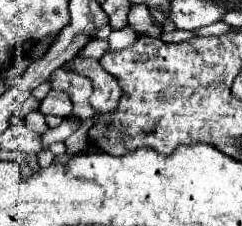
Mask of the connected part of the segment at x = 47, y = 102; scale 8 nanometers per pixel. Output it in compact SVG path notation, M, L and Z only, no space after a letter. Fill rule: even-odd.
M49 92L47 98L41 102L39 110L43 114L53 114L53 116L67 118L73 112L73 102L71 102L69 94L65 94L65 92Z

